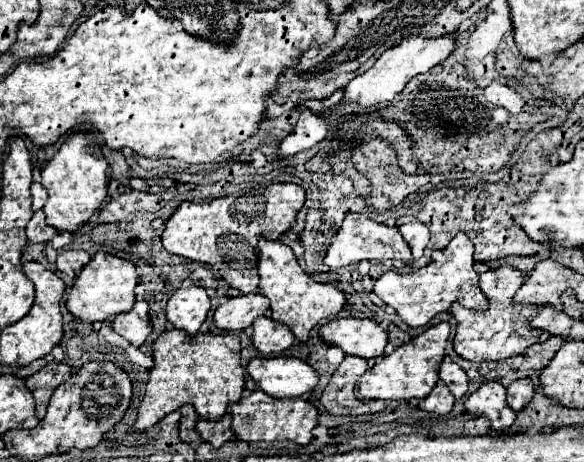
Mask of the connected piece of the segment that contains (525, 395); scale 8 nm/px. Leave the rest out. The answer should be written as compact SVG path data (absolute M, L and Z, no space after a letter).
M524 378L524 380L516 380L516 382L512 382L508 386L506 402L508 402L508 406L512 410L518 412L518 410L522 410L532 400L532 396L534 396L534 384L532 384L532 380Z

